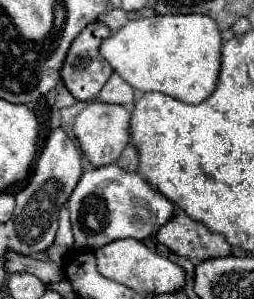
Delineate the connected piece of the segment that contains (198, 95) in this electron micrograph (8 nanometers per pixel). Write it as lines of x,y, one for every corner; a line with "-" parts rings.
152,16
130,20
124,28
112,32
100,44
100,54
134,90
162,92
186,104
200,104
216,88
220,46
220,30
208,16

